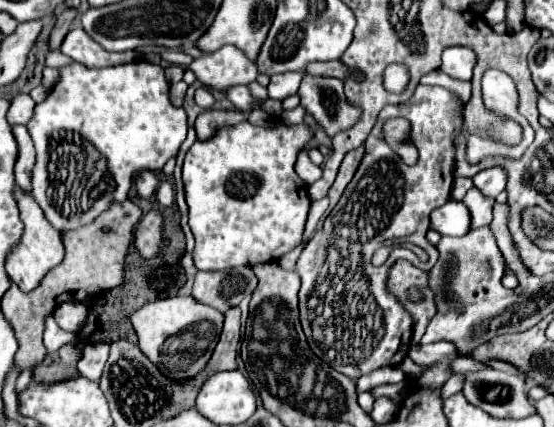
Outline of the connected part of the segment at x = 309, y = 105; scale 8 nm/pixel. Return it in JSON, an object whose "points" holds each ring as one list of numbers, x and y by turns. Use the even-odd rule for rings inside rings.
{"points":[[305,71,297,93,301,97,301,105,319,121,329,137,349,129,359,117,359,109,347,105,343,83,335,77,321,77]]}

